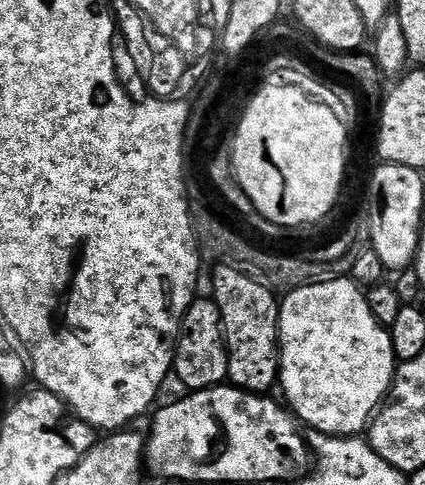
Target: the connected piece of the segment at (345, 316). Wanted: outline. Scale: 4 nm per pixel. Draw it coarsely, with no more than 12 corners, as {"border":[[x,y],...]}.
{"border":[[343,278],[285,293],[280,389],[361,437],[394,387],[387,325]]}

